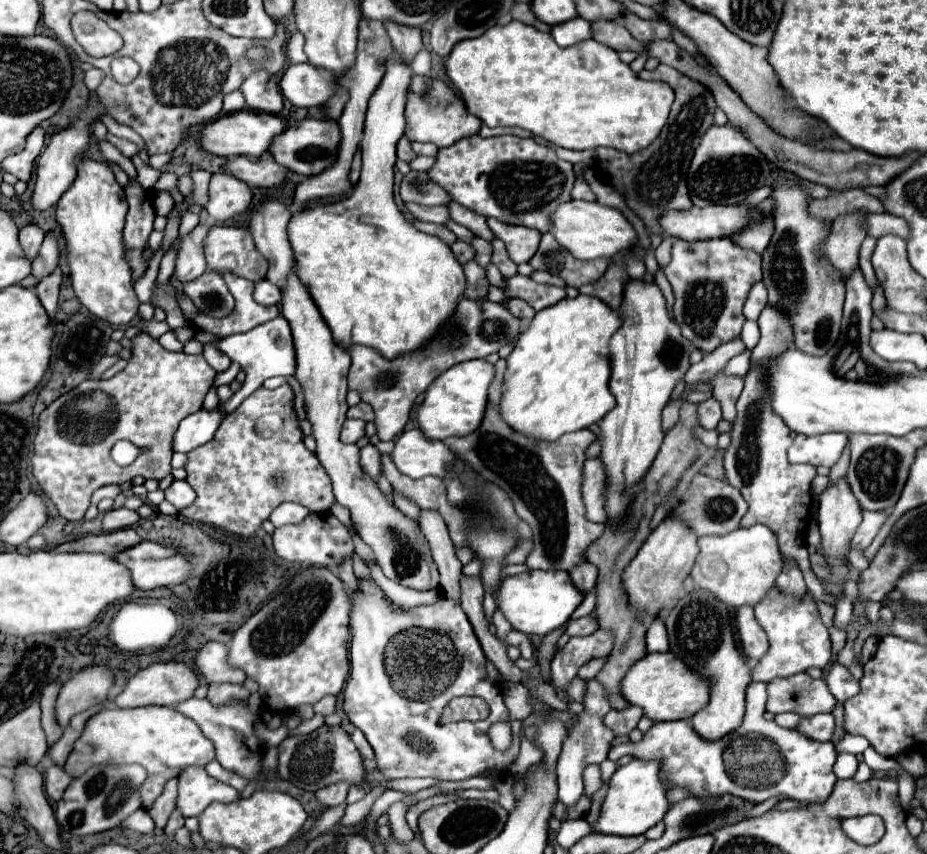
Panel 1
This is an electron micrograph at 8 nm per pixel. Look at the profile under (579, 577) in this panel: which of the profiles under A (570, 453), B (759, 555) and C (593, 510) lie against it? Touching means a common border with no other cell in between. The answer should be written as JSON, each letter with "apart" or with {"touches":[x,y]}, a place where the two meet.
{"A":{"touches":[577,565]},"B":"apart","C":"apart"}

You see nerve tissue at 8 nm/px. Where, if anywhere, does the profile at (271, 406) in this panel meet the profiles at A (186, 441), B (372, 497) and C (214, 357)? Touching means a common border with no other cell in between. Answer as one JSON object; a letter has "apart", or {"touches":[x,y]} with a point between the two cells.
{"A":{"touches":[210,439]},"B":{"touches":[326,474]},"C":"apart"}

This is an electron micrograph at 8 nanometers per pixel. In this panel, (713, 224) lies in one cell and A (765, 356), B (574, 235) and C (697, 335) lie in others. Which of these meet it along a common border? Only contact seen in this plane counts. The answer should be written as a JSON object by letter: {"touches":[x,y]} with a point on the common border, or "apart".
{"A":"apart","B":"apart","C":{"touches":[699,240]}}

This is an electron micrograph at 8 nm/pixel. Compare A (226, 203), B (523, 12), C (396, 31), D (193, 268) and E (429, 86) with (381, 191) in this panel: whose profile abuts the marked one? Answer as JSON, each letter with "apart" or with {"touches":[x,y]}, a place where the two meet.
{"A":"apart","B":"apart","C":{"touches":[401,60]},"D":"apart","E":{"touches":[405,104]}}

